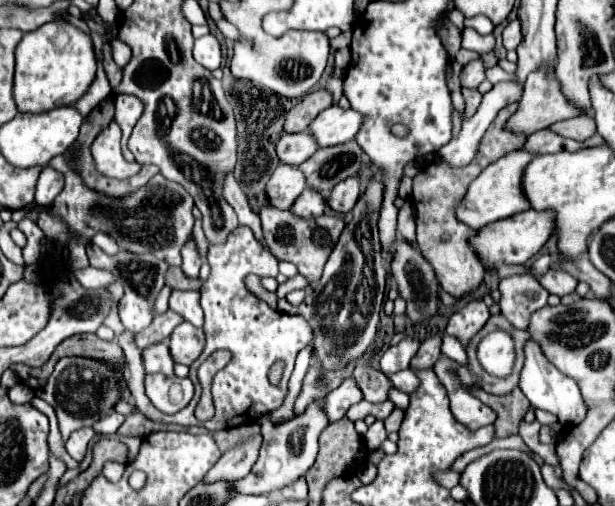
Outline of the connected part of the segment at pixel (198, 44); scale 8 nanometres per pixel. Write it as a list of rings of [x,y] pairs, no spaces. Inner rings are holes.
[[[206,34],[198,40],[194,40],[194,60],[208,70],[216,70],[220,66],[220,62],[222,62],[220,44],[212,34]]]

